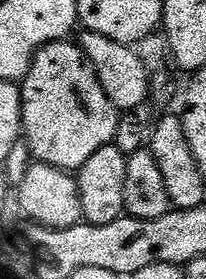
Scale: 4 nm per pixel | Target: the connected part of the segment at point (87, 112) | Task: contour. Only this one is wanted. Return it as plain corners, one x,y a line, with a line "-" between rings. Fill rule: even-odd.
71,40
55,41
38,51
26,79
20,85
22,95
22,123
24,132
22,140
29,147
31,156
39,164
79,171
94,155
94,151
102,151
102,147
113,144
116,139
116,128
120,122
121,114
106,99
106,91
102,91
102,83
98,79
96,70
86,59
84,50
79,44

